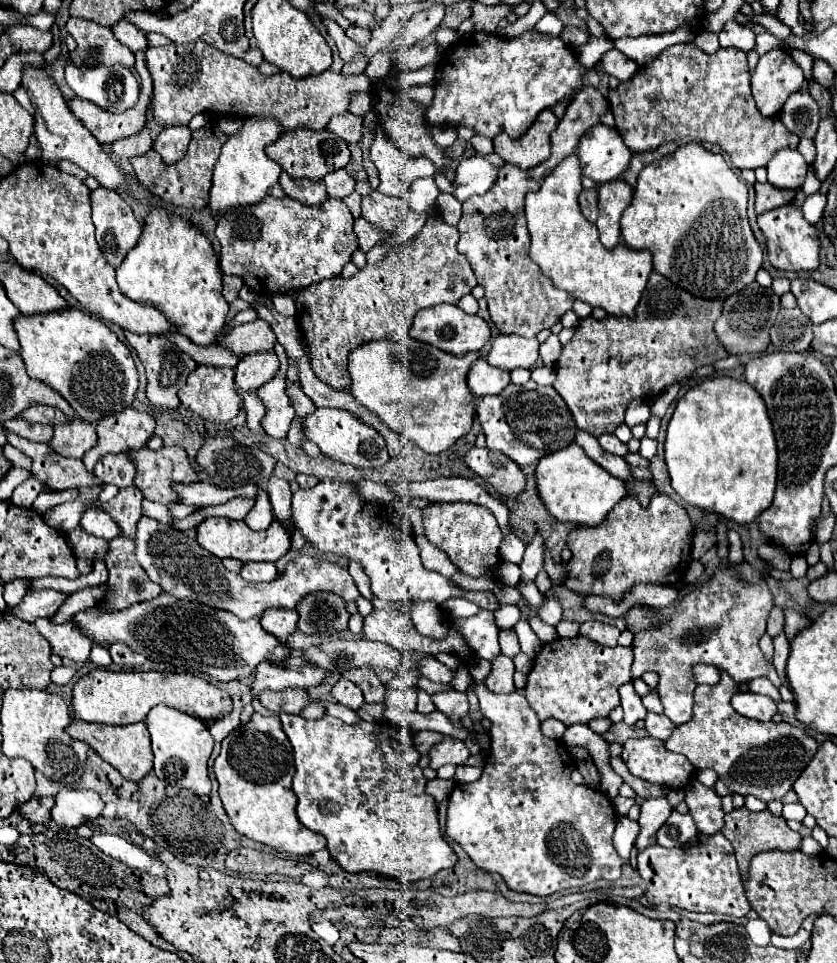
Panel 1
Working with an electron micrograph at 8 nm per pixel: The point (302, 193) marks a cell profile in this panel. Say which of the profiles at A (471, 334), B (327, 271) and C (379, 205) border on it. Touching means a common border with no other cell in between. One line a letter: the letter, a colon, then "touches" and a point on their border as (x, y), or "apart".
A: apart
B: touches (305, 204)
C: apart

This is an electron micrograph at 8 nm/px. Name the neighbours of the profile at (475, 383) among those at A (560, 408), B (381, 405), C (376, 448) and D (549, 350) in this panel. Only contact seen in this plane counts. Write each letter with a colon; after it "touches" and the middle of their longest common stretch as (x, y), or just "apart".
A: touches (496, 393)
B: touches (467, 382)
C: apart
D: apart

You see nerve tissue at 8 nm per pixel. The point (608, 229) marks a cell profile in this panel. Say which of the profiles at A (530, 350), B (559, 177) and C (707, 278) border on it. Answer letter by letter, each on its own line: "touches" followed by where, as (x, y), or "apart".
A: apart
B: touches (600, 239)
C: touches (622, 215)

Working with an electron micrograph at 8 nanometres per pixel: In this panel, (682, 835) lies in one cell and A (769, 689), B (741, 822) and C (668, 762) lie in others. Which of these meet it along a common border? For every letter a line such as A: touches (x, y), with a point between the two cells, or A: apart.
A: apart
B: apart
C: apart

